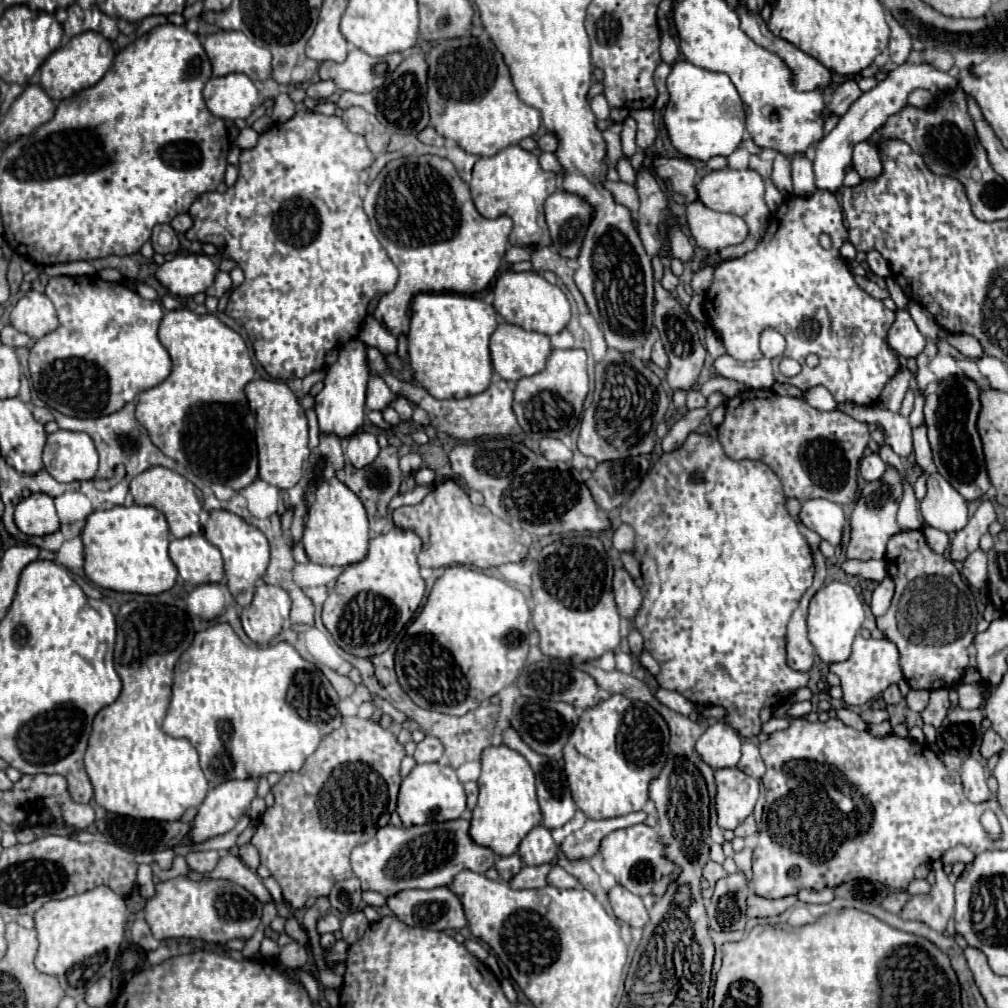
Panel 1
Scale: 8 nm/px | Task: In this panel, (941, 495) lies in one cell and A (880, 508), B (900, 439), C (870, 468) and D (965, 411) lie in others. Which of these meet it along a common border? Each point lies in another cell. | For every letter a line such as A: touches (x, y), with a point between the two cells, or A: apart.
A: apart
B: apart
C: apart
D: touches (952, 485)

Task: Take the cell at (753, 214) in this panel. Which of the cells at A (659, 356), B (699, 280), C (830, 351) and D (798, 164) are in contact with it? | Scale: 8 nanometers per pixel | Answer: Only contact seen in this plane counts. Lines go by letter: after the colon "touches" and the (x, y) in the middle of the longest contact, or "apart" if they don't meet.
A: apart
B: apart
C: touches (767, 227)
D: apart

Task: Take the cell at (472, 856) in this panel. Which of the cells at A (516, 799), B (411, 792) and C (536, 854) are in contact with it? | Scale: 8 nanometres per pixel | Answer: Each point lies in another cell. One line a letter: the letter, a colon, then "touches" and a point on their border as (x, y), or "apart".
A: touches (478, 843)
B: touches (431, 822)
C: apart

